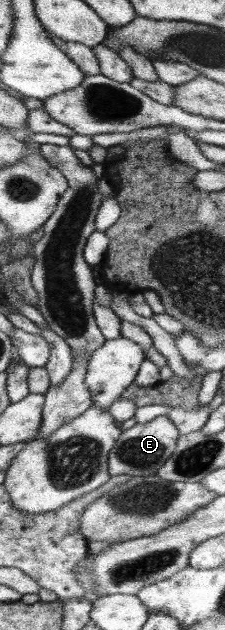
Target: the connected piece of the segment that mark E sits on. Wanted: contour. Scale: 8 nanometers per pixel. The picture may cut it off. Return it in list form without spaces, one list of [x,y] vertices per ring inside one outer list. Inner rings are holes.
[[[163,415],[148,423],[137,423],[130,429],[121,430],[120,437],[116,440],[108,456],[107,466],[110,476],[154,476],[172,455],[179,435],[177,425],[174,425],[169,417]]]

